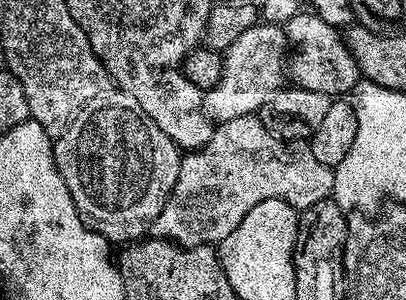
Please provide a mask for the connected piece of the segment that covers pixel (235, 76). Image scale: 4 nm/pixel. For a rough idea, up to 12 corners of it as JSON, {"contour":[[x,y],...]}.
{"contour":[[260,21],[223,52],[204,110],[222,124],[267,108],[285,82],[283,26]]}

